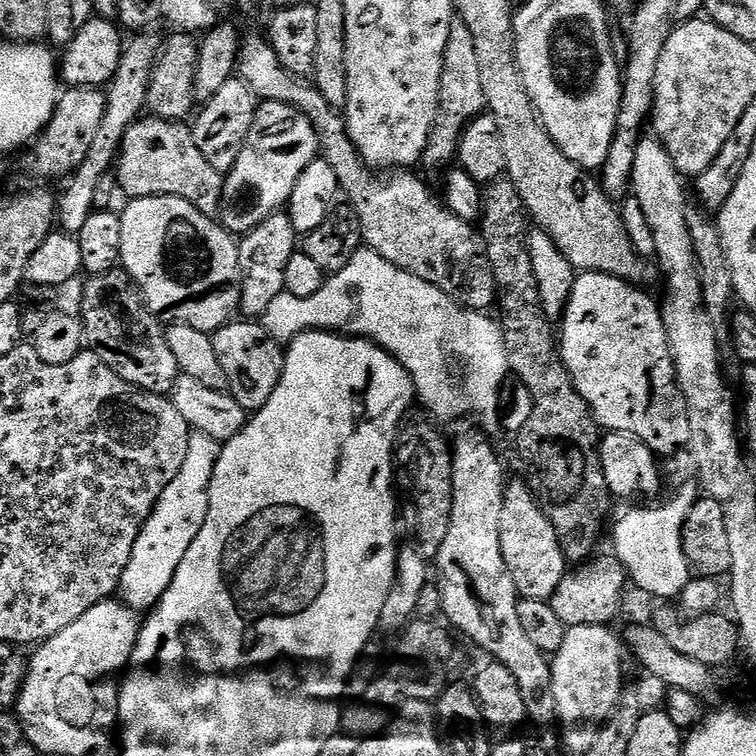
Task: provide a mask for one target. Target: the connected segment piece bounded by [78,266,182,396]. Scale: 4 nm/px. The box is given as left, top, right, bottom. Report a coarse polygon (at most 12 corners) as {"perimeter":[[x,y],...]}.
{"perimeter":[[89,275],[87,351],[168,396],[182,373],[132,275]]}

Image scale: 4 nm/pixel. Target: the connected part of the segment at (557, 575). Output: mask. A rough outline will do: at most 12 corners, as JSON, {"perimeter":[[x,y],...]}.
{"perimeter":[[523,479],[499,523],[517,595],[549,601],[567,574],[555,526]]}

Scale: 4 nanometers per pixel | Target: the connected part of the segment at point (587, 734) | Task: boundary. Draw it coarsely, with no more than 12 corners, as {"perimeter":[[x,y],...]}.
{"perimeter":[[605,625],[569,628],[550,660],[564,744],[587,754],[625,691]]}

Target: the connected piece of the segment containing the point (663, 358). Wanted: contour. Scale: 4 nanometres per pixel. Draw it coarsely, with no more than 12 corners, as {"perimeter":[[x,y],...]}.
{"perimeter":[[579,273],[558,347],[601,429],[687,445],[661,305]]}

